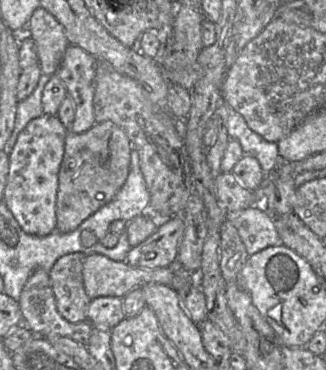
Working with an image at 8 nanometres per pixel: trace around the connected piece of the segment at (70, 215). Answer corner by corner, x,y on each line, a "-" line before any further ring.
111,121
96,123
80,134
68,131
58,178
57,231
74,231
89,216
114,199
128,177
133,149
125,131

